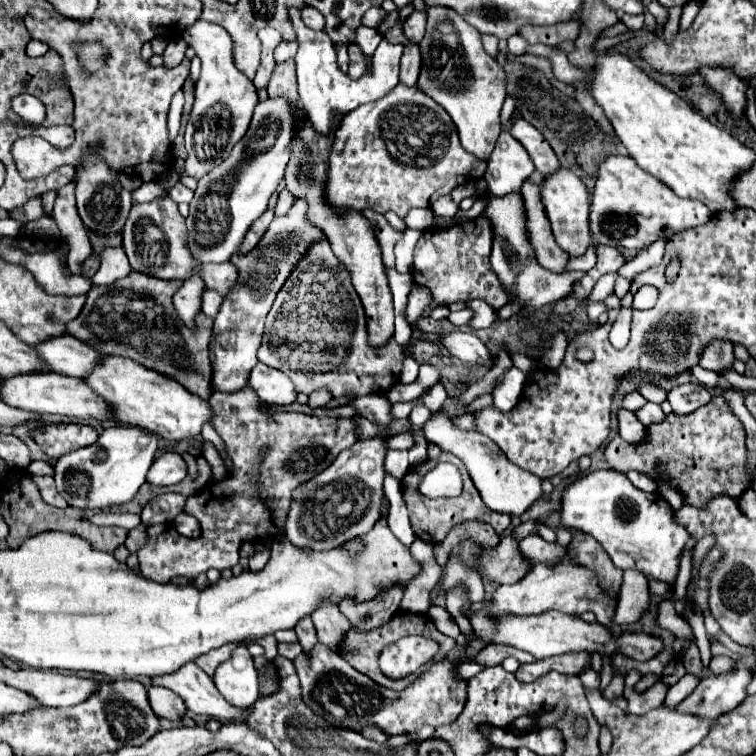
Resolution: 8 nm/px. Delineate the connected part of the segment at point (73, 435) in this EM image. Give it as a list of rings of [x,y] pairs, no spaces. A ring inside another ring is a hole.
[[[46,425],[34,433],[34,439],[48,457],[58,459],[80,447],[96,443],[98,433],[90,425]]]

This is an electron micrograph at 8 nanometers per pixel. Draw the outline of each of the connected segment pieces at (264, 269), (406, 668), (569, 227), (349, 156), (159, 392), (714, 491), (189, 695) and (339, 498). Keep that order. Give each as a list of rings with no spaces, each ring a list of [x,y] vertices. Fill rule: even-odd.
[[[296,199],[290,211],[284,217],[274,217],[268,231],[262,235],[260,243],[246,255],[234,255],[232,263],[236,265],[238,279],[232,291],[222,299],[218,315],[214,318],[212,339],[210,343],[210,359],[214,369],[214,391],[232,393],[234,389],[242,389],[248,383],[250,371],[258,363],[256,351],[260,347],[264,319],[282,289],[288,275],[294,271],[298,261],[308,253],[308,249],[328,239],[326,233],[306,219],[308,205],[304,199]]]
[[[402,637],[380,651],[378,665],[386,677],[402,679],[430,661],[436,651],[438,645],[426,637]]]
[[[560,169],[558,173],[550,175],[542,185],[542,203],[546,207],[556,243],[572,257],[580,257],[590,247],[590,227],[588,227],[588,213],[590,213],[590,195],[582,179],[570,169]]]
[[[398,83],[386,97],[366,103],[344,117],[330,151],[324,199],[338,215],[358,209],[376,209],[382,215],[394,211],[404,217],[412,207],[430,207],[434,199],[450,194],[456,185],[483,177],[486,169],[484,159],[462,149],[454,121],[434,99],[420,91],[418,85],[406,87]],[[390,143],[396,145],[396,151],[390,151]]]
[[[106,357],[102,365],[86,379],[92,389],[110,403],[114,409],[114,419],[118,423],[130,423],[132,427],[146,429],[158,437],[170,441],[190,439],[202,433],[202,425],[212,421],[210,403],[192,395],[178,381],[146,369],[144,365],[130,361],[128,357]]]
[[[714,395],[704,409],[688,415],[670,413],[662,423],[650,425],[648,439],[642,445],[626,445],[616,435],[604,449],[604,457],[614,471],[628,473],[634,469],[650,475],[654,481],[676,485],[684,495],[684,503],[698,509],[716,495],[738,497],[748,485],[744,471],[746,433],[722,395]]]
[[[196,663],[184,665],[182,669],[178,669],[178,673],[172,673],[170,677],[154,677],[152,685],[162,685],[162,687],[172,689],[184,699],[186,707],[192,713],[218,719],[220,723],[236,721],[236,719],[246,721],[252,711],[252,707],[242,709],[242,707],[230,705],[218,693],[214,681]]]
[[[368,393],[368,395],[356,397],[356,401],[352,401],[352,405],[358,409],[358,413],[362,417],[366,417],[368,421],[374,421],[380,427],[380,431],[366,441],[354,443],[350,449],[342,451],[326,471],[322,471],[314,479],[296,487],[296,491],[292,495],[292,507],[288,511],[288,519],[286,519],[286,527],[284,527],[286,529],[284,535],[296,547],[308,547],[312,551],[340,547],[354,537],[364,537],[380,517],[380,503],[382,503],[382,495],[384,495],[384,491],[382,491],[384,459],[388,453],[386,439],[398,435],[398,433],[388,431],[388,425],[394,421],[392,403],[382,393],[380,395]],[[324,487],[332,487],[334,495],[326,501],[324,499],[312,501],[312,495],[320,489],[324,491]]]

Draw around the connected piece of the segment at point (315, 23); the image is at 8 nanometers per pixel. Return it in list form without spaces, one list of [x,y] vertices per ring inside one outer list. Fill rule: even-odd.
[[[304,7],[302,9],[302,21],[310,27],[310,29],[324,29],[324,17],[320,15],[320,11],[316,11],[314,7]]]

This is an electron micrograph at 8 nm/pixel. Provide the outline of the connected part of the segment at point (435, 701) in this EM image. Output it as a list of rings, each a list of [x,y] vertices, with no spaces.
[[[472,635],[460,651],[452,653],[452,657],[448,659],[434,663],[404,691],[390,691],[380,687],[378,683],[370,681],[370,677],[354,671],[346,661],[342,661],[340,655],[330,653],[330,649],[326,649],[326,645],[322,643],[316,645],[310,657],[300,653],[294,659],[294,665],[302,685],[302,699],[306,701],[306,705],[310,705],[310,709],[314,709],[314,713],[326,717],[326,721],[330,721],[332,725],[342,725],[346,729],[354,727],[354,731],[358,731],[362,723],[374,723],[382,725],[382,729],[386,729],[390,735],[400,735],[416,731],[424,725],[440,727],[456,721],[466,703],[466,681],[458,681],[456,667],[462,661],[476,659],[476,655],[486,645],[488,643],[484,639]]]

